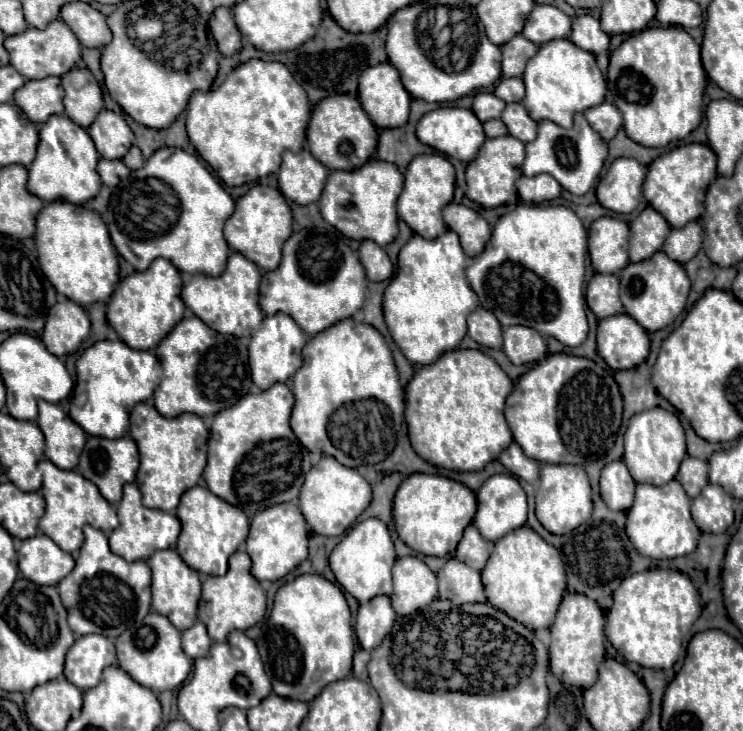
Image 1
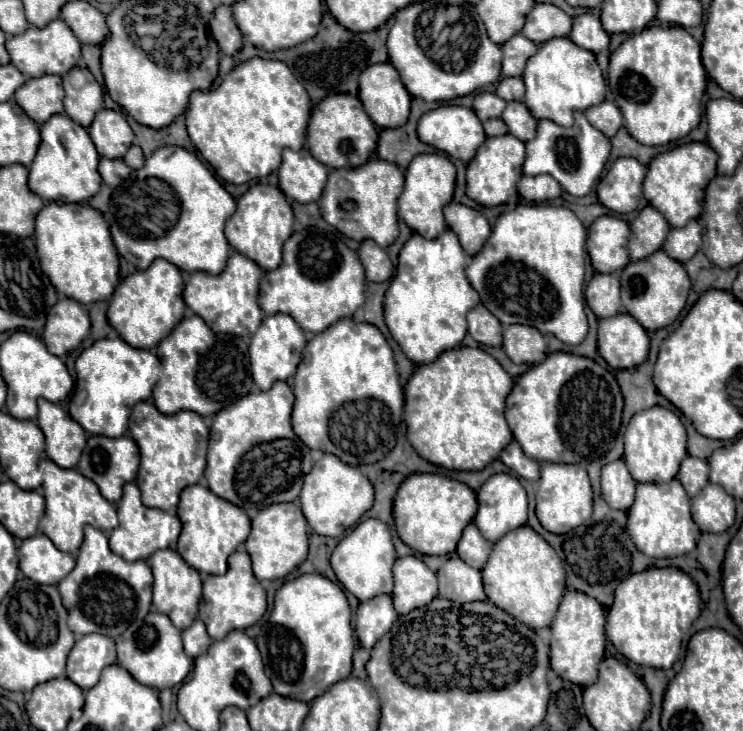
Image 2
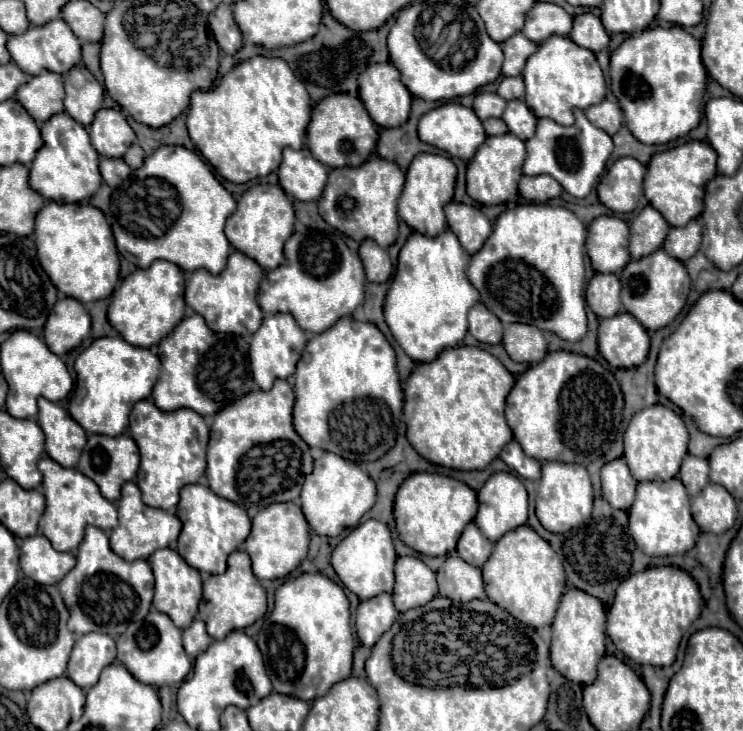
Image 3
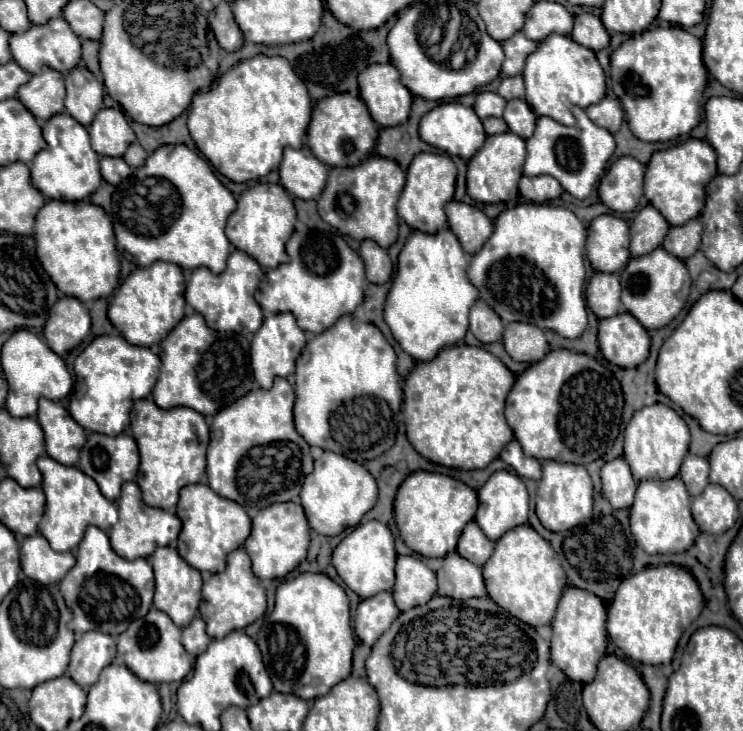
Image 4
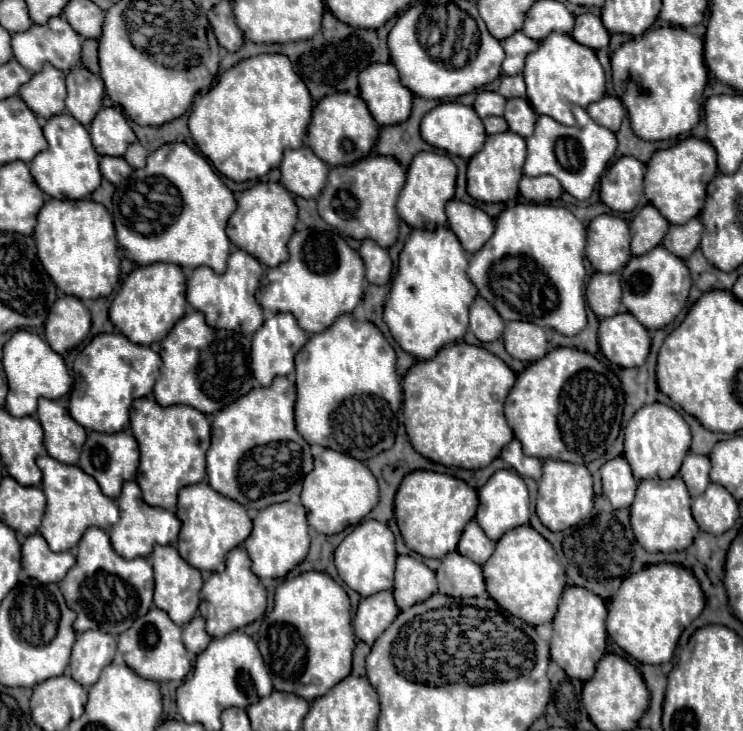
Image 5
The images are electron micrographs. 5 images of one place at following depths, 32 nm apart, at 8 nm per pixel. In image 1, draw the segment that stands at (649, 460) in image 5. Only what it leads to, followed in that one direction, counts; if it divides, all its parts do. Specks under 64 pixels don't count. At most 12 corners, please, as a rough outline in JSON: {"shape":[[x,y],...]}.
{"shape":[[664,408],[638,412],[624,434],[636,482],[666,484],[686,434]]}

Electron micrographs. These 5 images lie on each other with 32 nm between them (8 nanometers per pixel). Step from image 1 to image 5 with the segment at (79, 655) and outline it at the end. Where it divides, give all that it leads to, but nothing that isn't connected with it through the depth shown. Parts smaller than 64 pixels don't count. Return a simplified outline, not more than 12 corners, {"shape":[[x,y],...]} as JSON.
{"shape":[[82,632],[70,674],[84,688],[116,656],[116,638]]}

